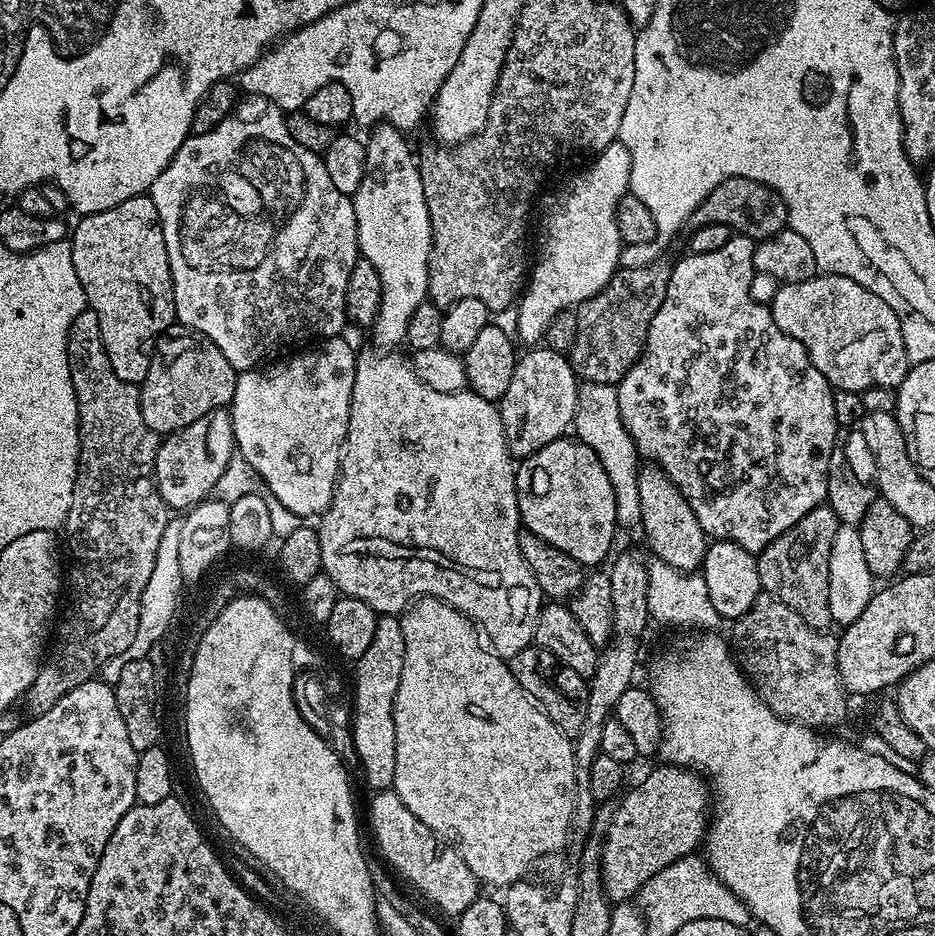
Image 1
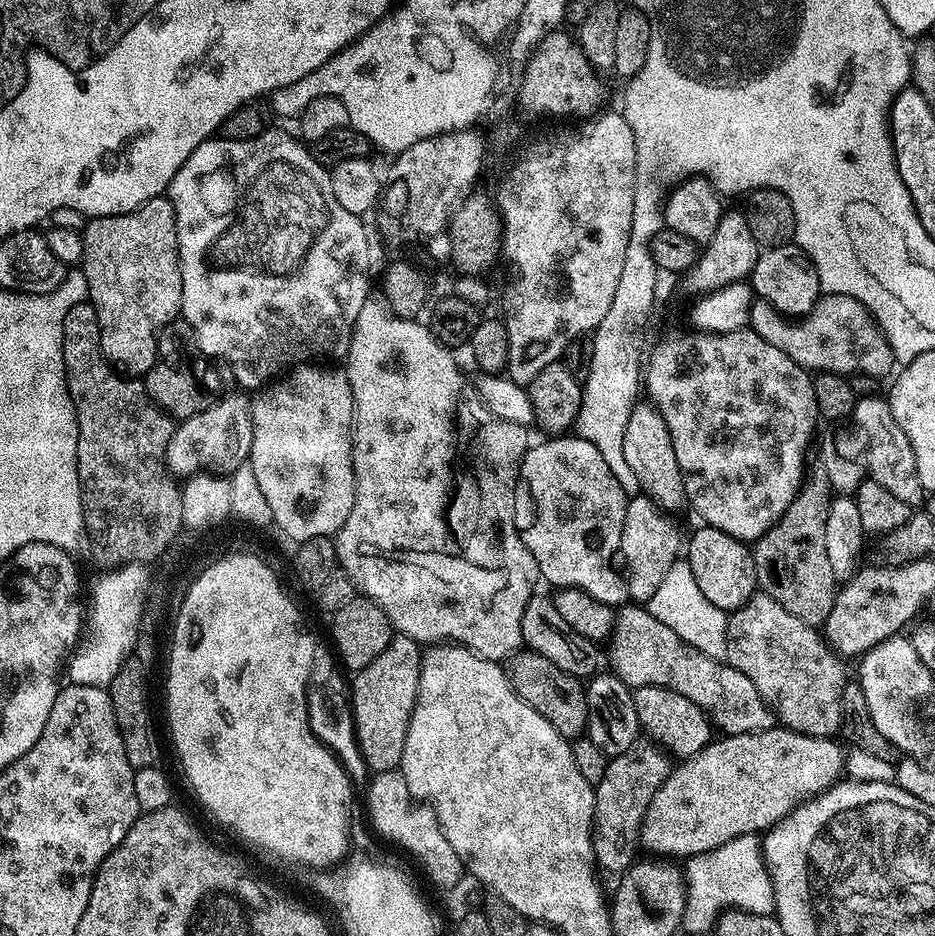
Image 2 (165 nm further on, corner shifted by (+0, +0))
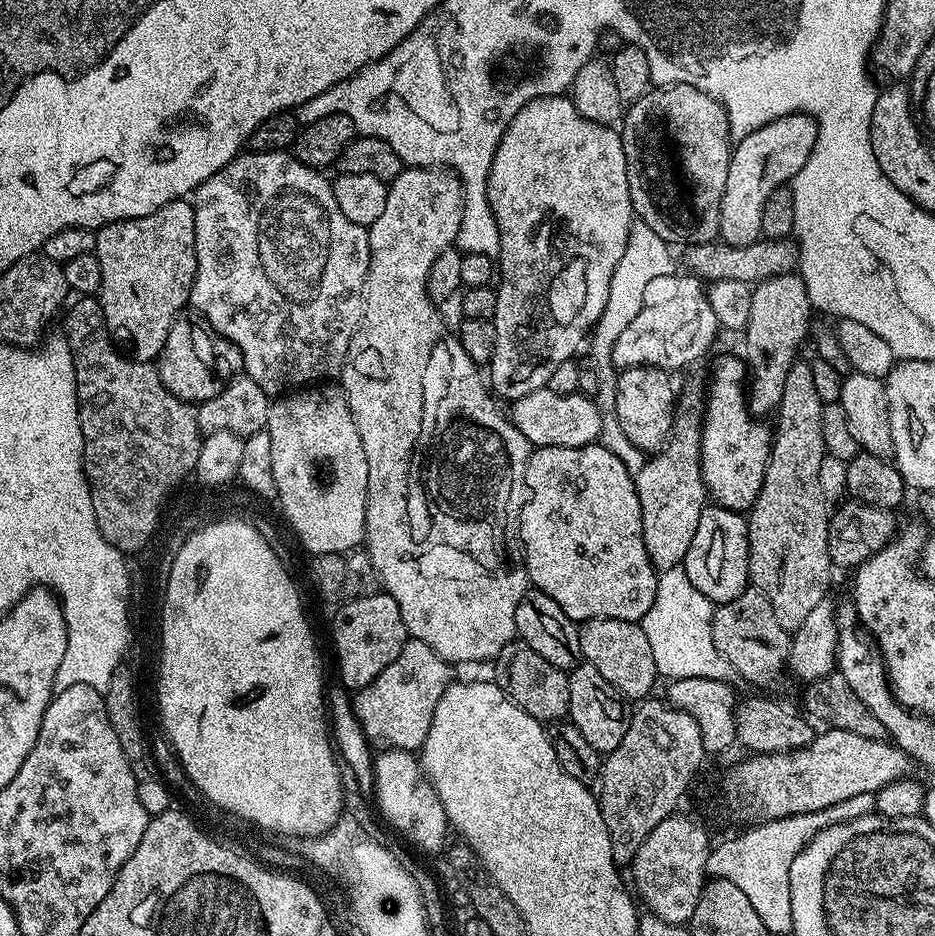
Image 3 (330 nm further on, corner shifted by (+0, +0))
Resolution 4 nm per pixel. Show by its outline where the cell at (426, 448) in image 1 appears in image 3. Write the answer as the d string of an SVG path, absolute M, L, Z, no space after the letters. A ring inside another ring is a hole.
M405 167L388 184L386 210L368 228L370 242L370 266L364 283L364 317L352 336L348 356L338 377L344 397L348 399L350 414L358 434L362 438L362 450L366 454L368 471L368 497L366 498L366 522L364 523L363 547L368 547L368 560L373 572L380 577L383 591L398 602L402 610L402 622L409 637L426 642L449 665L476 664L479 660L495 661L496 655L512 640L517 639L514 614L518 602L530 587L527 572L523 567L511 568L508 556L504 553L504 535L508 532L508 507L512 504L512 483L523 481L524 467L528 465L530 445L526 437L512 425L511 419L496 409L497 401L486 387L481 369L462 350L459 339L448 333L444 320L440 317L437 305L427 296L430 266L444 251L453 247L462 222L464 193L460 187L460 177L448 170L429 170L426 168Z

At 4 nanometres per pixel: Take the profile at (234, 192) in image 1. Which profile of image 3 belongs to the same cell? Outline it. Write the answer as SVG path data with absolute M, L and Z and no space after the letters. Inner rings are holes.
M288 150L275 152L241 151L230 163L222 166L218 174L210 174L206 182L202 182L192 193L190 203L194 210L194 246L196 247L196 277L192 283L190 304L203 319L208 321L213 333L218 337L225 336L240 351L240 360L244 363L243 371L269 398L279 397L289 390L301 386L312 386L317 382L328 382L339 377L340 369L348 356L348 347L352 336L360 326L364 317L364 283L368 277L370 266L370 242L368 228L362 224L350 222L342 210L338 210L338 202L334 202L332 185L323 171L306 166L297 160Z

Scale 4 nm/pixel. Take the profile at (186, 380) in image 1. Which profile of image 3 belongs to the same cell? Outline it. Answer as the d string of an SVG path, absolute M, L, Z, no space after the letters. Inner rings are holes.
M181 314L170 326L170 334L166 334L166 346L162 346L158 359L155 361L158 374L162 378L162 386L170 390L180 400L187 400L193 406L199 406L205 400L222 394L222 390L231 384L234 373L224 365L220 356L215 356L208 349L208 336L213 335L208 321L199 315Z

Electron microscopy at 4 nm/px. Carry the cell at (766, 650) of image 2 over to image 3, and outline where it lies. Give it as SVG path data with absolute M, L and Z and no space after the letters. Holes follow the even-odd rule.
M745 590L730 602L719 605L714 611L712 620L714 646L719 654L726 658L737 671L741 681L749 680L752 684L772 684L785 671L788 662L788 651L792 645L790 634L782 626L778 626L778 618L774 618L774 610L764 595L755 590Z

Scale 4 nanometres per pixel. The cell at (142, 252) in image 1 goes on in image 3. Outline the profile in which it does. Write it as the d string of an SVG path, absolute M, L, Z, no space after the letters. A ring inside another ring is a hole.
M187 199L166 202L154 214L102 225L96 232L94 255L102 266L98 299L108 333L131 360L155 361L166 346L170 326L192 295L196 247L191 203Z

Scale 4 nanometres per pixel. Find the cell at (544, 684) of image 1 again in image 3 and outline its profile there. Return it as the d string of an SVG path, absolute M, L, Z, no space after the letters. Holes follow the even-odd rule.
M519 638L512 640L496 655L494 682L526 714L541 722L560 722L570 710L570 686L568 672L558 666L550 666L546 658L530 650Z

